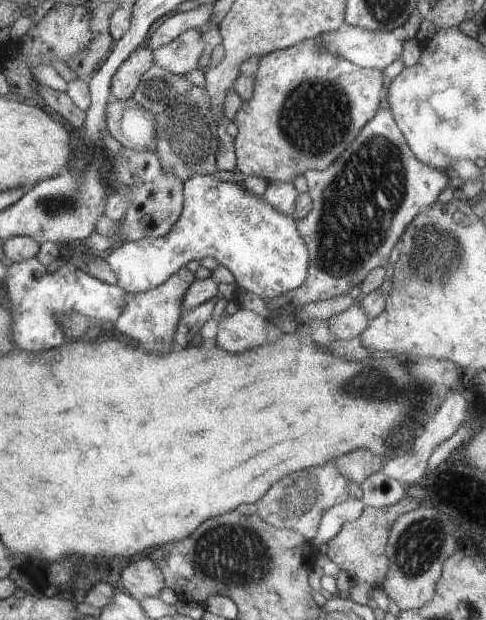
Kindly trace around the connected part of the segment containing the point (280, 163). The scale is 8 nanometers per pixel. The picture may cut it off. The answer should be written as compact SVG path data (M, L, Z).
M306 39L290 48L264 55L254 77L253 95L243 102L232 120L238 128L238 134L233 138L236 170L244 176L262 177L268 182L293 184L300 174L326 170L348 144L352 144L358 132L375 118L383 100L380 90L384 88L384 76L380 69L360 68L346 58L324 51L315 39Z

